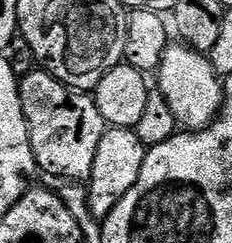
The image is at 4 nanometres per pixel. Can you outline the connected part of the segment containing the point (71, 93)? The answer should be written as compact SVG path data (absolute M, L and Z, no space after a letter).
M52 72L29 73L20 78L21 102L23 115L29 124L29 138L33 154L37 160L37 168L42 174L50 173L53 177L70 177L73 181L84 182L91 175L91 167L95 163L95 151L103 148L101 140L105 137L107 126L103 115L99 115L99 107L88 92L72 89L59 79L53 77Z

